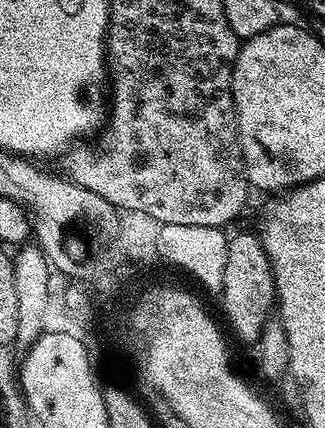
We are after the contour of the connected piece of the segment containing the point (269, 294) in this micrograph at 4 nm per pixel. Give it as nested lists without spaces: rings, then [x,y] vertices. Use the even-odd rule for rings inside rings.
[[[256,233],[237,234],[229,238],[227,268],[223,268],[223,284],[219,297],[221,297],[221,306],[225,309],[225,318],[229,321],[230,328],[243,341],[249,344],[256,343],[261,337],[265,323],[270,321],[271,311],[275,306],[271,260]]]

